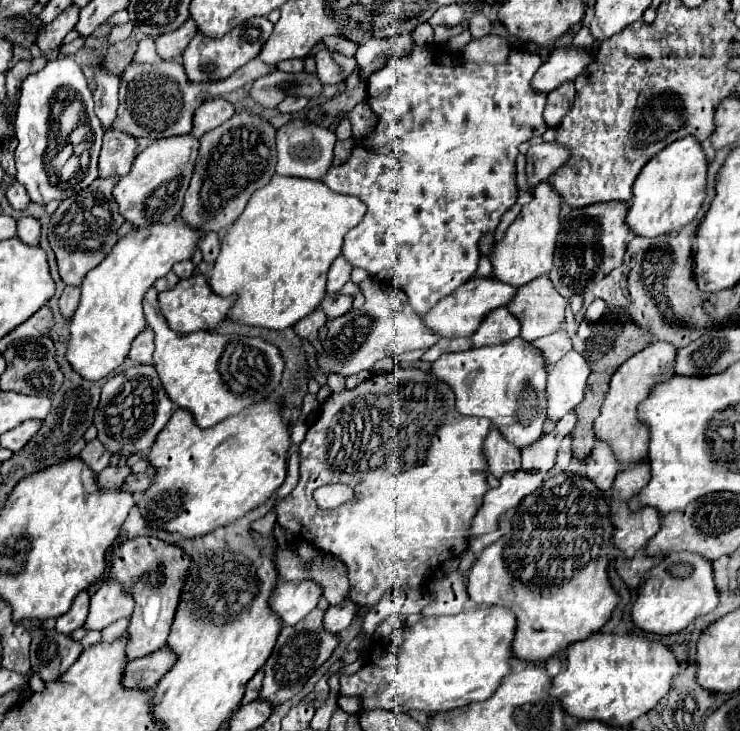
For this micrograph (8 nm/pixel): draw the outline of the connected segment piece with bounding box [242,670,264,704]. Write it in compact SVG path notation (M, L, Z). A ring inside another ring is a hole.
M260 670L260 672L246 684L246 694L244 694L244 698L242 698L242 704L248 704L248 702L252 702L252 700L258 698L260 686L262 686L262 678L264 678L264 672Z

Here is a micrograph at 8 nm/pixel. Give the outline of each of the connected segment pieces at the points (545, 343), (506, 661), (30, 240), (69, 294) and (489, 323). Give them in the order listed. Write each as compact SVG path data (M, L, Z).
M560 328L558 332L554 332L550 336L538 338L532 344L544 352L544 358L546 358L548 364L554 364L556 360L560 360L562 356L566 356L574 348L572 338L566 334L564 328Z
M474 606L452 616L428 616L414 626L396 630L388 642L372 648L368 664L352 676L340 676L340 694L362 698L364 710L388 708L396 712L424 710L446 712L488 700L502 680L510 674L512 640L516 634L516 614L504 606Z
M26 216L18 220L18 238L26 244L38 244L40 242L40 220Z
M66 286L62 296L60 296L60 312L64 318L72 318L80 302L80 288L76 286Z
M496 308L486 318L484 324L472 334L472 342L476 348L490 346L490 344L502 344L504 340L516 338L520 334L520 320L508 312L508 308Z

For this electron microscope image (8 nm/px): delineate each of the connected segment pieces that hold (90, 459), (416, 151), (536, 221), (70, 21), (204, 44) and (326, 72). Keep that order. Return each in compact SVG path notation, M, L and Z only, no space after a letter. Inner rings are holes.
M90 440L88 446L80 452L80 458L98 474L104 470L104 466L110 464L110 458L112 458L112 452L108 452L104 448L104 444L100 444L100 440Z
M512 48L506 64L466 64L466 62L450 60L450 58L432 62L430 54L416 56L416 52L412 52L408 56L388 58L386 66L372 72L368 78L368 88L366 88L368 90L368 106L372 108L372 112L378 118L376 130L366 140L360 142L362 146L356 146L352 150L352 156L348 158L348 162L344 166L342 164L332 166L326 172L322 182L328 188L332 188L334 192L358 196L368 206L364 220L346 234L346 244L342 248L342 254L346 256L346 260L350 264L354 264L356 268L364 268L372 278L376 278L380 282L388 282L388 284L404 290L408 294L410 306L420 316L424 316L424 312L428 312L428 308L432 308L432 304L436 304L444 296L450 296L450 292L454 292L460 284L468 282L476 274L478 260L480 260L480 238L486 234L492 234L500 222L500 216L516 204L518 186L516 186L514 160L518 156L518 146L528 142L534 136L542 136L548 130L548 126L544 124L544 118L542 118L548 94L546 92L532 92L532 86L530 86L530 80L538 72L540 64L542 64L540 54L528 52L524 48Z
M540 182L532 192L532 202L522 206L522 212L516 220L508 226L506 236L494 244L490 254L494 264L494 278L510 284L510 286L524 286L538 276L550 272L554 264L554 250L556 250L556 236L560 234L560 194L552 190L550 182Z
M76 4L68 6L54 22L50 22L46 28L44 28L44 34L40 36L40 40L36 42L38 48L42 52L48 52L48 50L54 50L62 44L64 36L76 26L76 20L78 20L78 14L80 14L80 8Z
M256 16L252 20L246 20L244 24L232 28L222 38L208 38L202 32L198 32L182 54L188 78L196 80L196 82L210 82L210 80L222 80L222 78L230 76L236 68L244 66L260 52L264 40L268 40L270 32L272 32L272 22L266 16Z
M320 50L316 54L316 66L318 66L318 78L324 80L324 84L338 84L342 82L338 74L338 66L332 62L330 54L326 50Z

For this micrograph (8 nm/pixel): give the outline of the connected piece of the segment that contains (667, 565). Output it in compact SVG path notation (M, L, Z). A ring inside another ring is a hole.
M676 552L664 556L664 560L650 570L650 578L640 584L638 598L632 608L632 620L638 628L652 634L674 634L684 630L694 618L712 612L718 606L718 590L714 584L714 568L710 560L704 560L704 556L696 556L694 552Z

